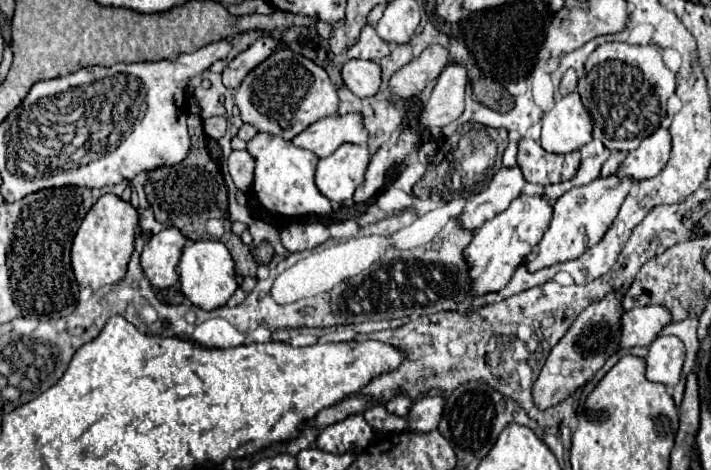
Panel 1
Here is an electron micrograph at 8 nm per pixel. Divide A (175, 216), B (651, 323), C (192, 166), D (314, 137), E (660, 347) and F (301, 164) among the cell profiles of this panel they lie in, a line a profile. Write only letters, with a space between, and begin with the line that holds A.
A C
B
D
E
F

